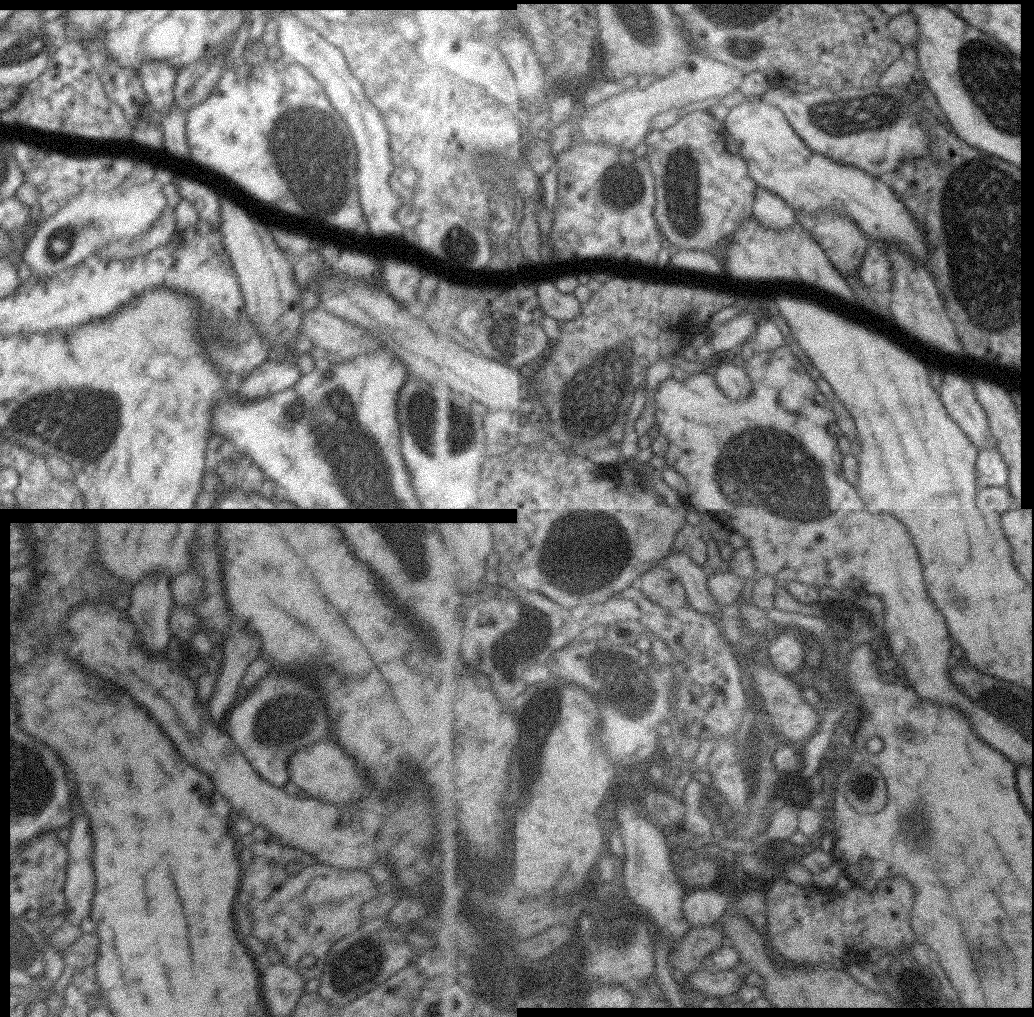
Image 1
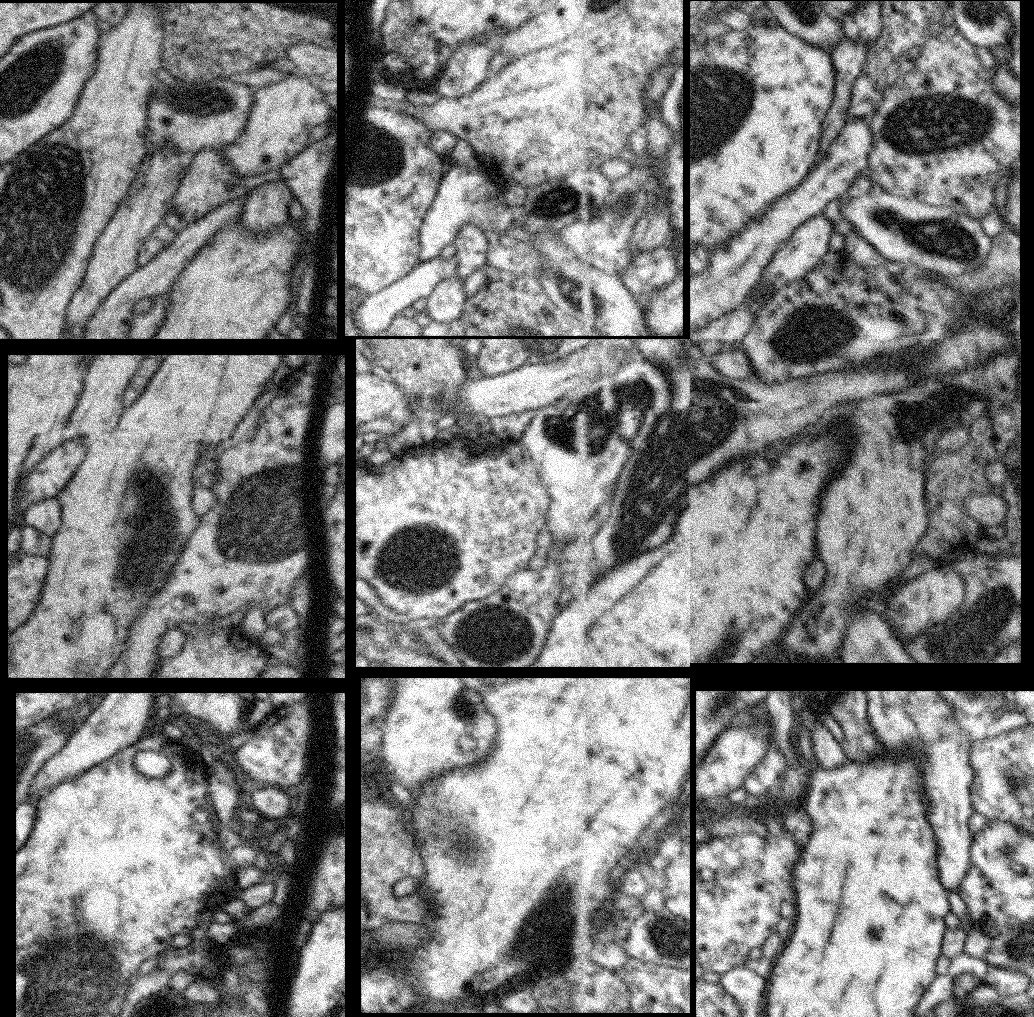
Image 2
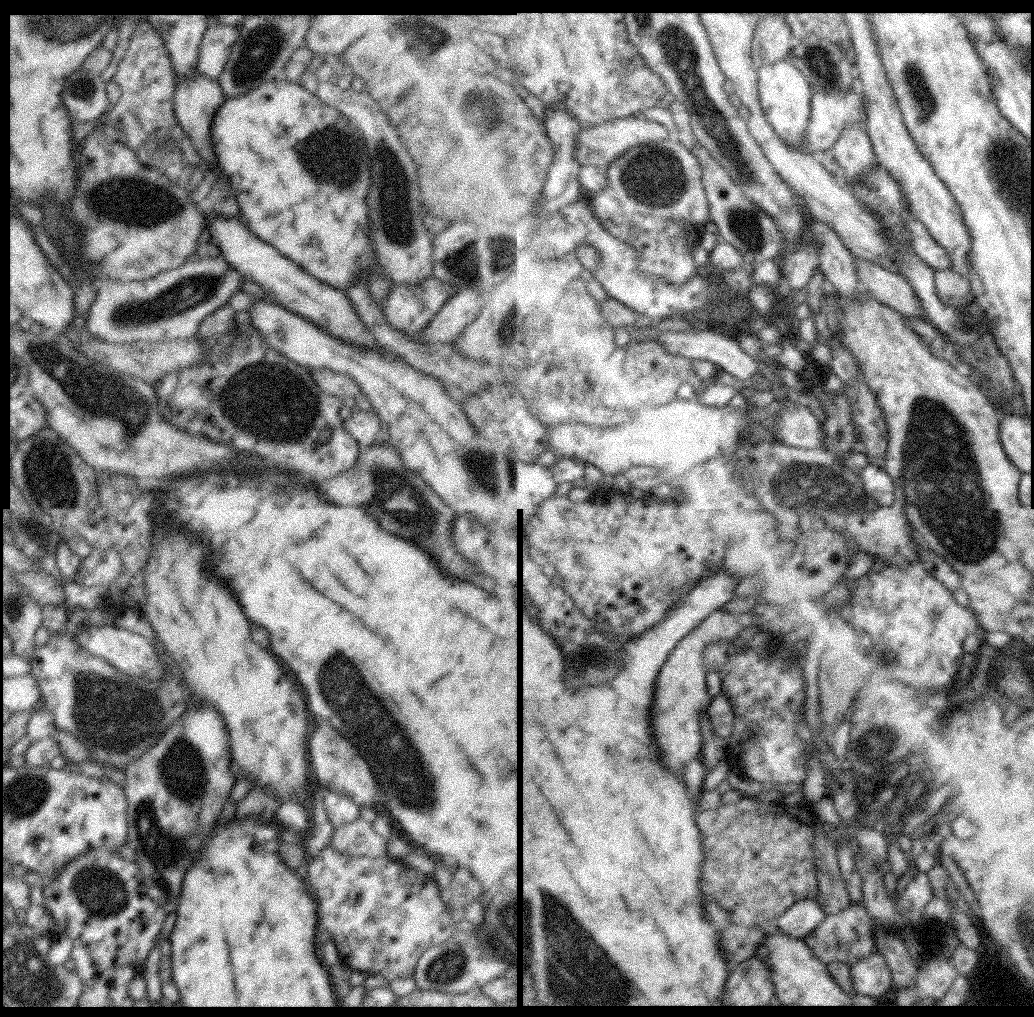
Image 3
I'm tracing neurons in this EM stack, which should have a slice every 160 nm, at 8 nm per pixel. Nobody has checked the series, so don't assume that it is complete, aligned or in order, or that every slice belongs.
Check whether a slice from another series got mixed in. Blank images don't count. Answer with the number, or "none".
none

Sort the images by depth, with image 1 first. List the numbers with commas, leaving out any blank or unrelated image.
1, 2, 3

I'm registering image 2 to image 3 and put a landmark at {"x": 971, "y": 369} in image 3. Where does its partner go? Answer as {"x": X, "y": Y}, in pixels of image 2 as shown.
{"x": 130, "y": 396}

